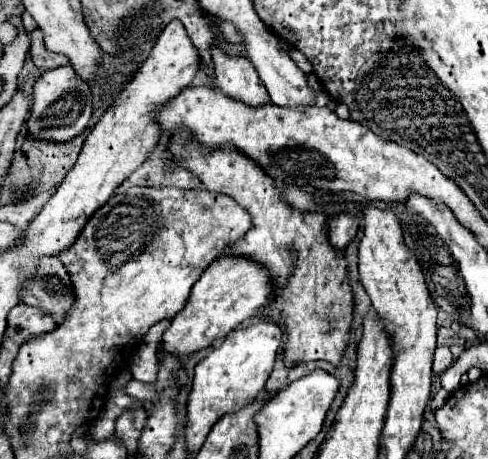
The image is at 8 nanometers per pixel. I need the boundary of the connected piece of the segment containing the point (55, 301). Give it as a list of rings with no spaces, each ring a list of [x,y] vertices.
[[[42,258],[38,272],[22,290],[22,302],[48,312],[60,324],[74,306],[74,286],[58,258]]]

